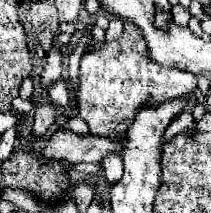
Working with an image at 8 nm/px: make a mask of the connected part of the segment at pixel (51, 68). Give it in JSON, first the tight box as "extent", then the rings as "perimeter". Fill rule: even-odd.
{"extent":[39,44,63,88],"perimeter":[[[54,44],[51,51],[46,57],[46,63],[43,68],[43,74],[41,74],[41,80],[39,80],[39,86],[45,88],[45,86],[51,86],[55,84],[57,80],[61,80],[61,74],[63,74],[61,52],[59,46]]]}

